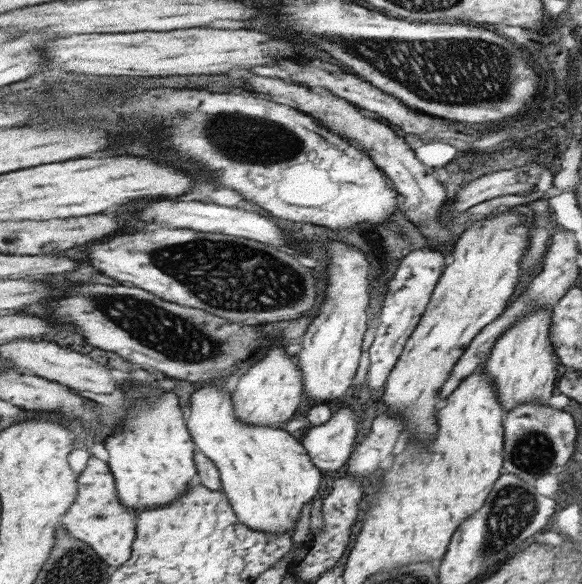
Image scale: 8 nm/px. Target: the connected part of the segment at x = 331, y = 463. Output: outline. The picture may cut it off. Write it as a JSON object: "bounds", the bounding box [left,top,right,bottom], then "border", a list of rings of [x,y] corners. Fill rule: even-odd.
{"bounds":[301,408,357,472],"border":[[[341,408],[323,426],[311,426],[301,441],[309,456],[323,472],[337,472],[348,464],[357,445],[357,414]]]}

